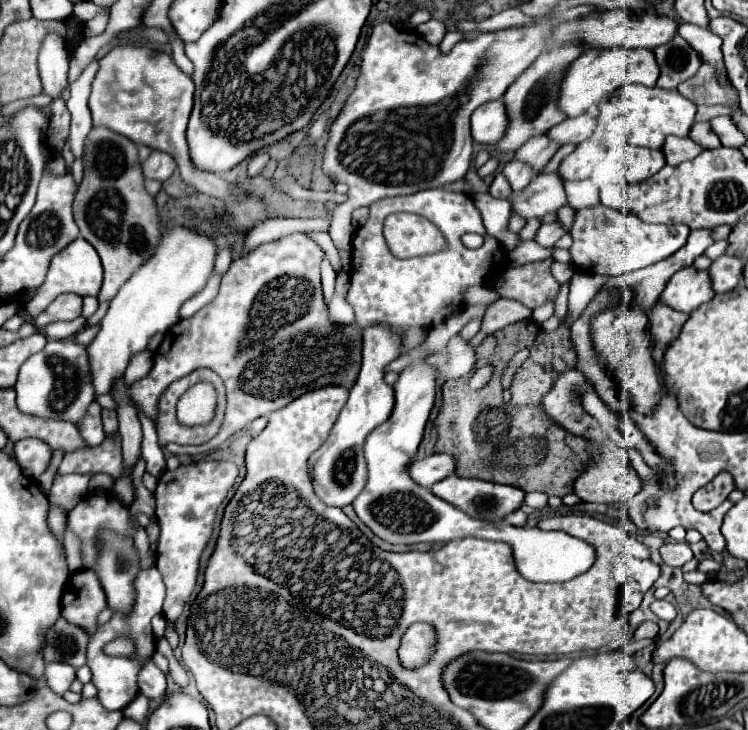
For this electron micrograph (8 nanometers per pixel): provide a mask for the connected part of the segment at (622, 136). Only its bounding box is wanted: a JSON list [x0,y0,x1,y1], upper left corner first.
[595,85,697,149]

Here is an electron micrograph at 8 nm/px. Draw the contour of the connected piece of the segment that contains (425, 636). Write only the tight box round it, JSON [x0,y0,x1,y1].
[399,623,437,669]

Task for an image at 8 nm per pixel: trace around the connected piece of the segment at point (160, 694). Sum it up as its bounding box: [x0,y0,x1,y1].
[139,659,167,701]

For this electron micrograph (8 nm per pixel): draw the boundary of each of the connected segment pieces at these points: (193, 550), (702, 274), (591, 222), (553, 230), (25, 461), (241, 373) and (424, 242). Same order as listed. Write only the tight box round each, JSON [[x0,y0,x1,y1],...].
[[155,461,239,621],[661,267,715,313],[571,203,691,277],[537,221,567,247],[13,439,51,477],[131,233,361,455],[385,213,447,257]]

